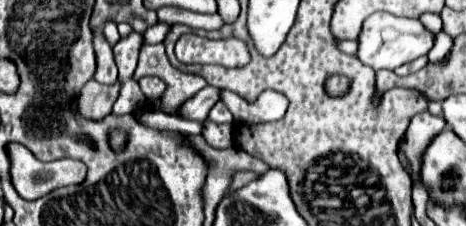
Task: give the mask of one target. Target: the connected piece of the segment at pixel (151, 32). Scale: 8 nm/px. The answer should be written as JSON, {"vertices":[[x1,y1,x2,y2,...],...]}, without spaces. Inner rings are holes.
{"vertices":[[158,22,156,26,150,26,146,32,144,32,144,44,158,44,166,38,166,34,170,32,172,24,164,24,164,22]]}

